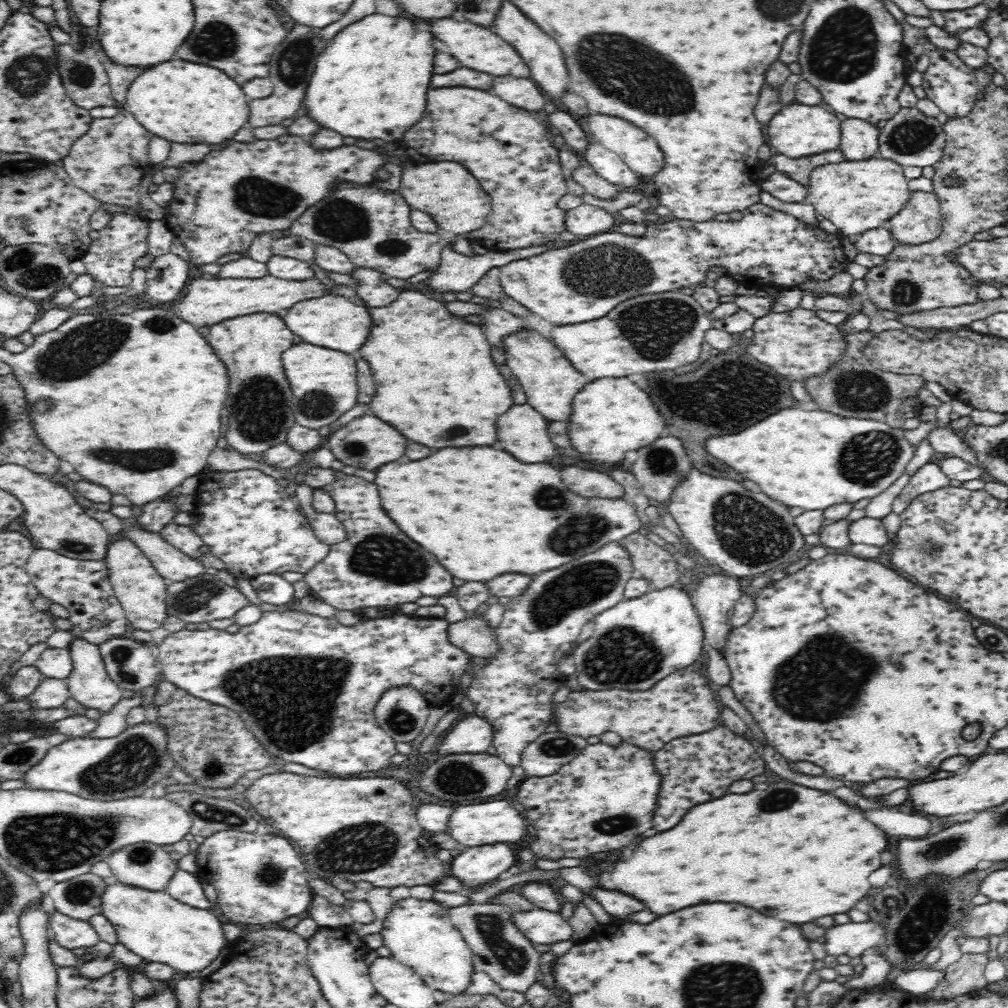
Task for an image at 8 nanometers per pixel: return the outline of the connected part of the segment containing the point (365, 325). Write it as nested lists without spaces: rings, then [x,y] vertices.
[[[331,294],[294,303],[292,308],[286,309],[282,319],[288,329],[302,339],[302,343],[310,342],[315,346],[342,352],[356,352],[366,342],[372,328],[372,318],[362,306],[352,304],[352,300],[347,297]]]

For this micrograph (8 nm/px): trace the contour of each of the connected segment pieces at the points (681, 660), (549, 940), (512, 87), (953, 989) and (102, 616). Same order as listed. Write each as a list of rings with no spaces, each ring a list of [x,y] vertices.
[[[682,584],[674,587],[653,589],[646,594],[624,600],[616,607],[608,608],[593,618],[594,629],[590,638],[572,650],[575,675],[579,685],[586,690],[624,688],[624,690],[648,690],[665,676],[694,664],[702,654],[705,638],[700,617]]]
[[[532,910],[532,912],[514,912],[512,922],[524,933],[532,943],[552,945],[560,940],[572,940],[568,922],[560,918],[556,912],[548,910]]]
[[[496,78],[492,92],[518,108],[534,112],[542,111],[549,100],[538,88],[536,82],[530,78]]]
[[[963,954],[945,969],[944,982],[940,982],[934,990],[916,997],[945,1001],[982,990],[988,984],[984,976],[988,958],[988,954]]]
[[[46,548],[35,549],[25,564],[31,583],[43,597],[62,605],[70,613],[73,638],[100,646],[107,640],[124,637],[129,622],[113,591],[103,560],[76,560]]]

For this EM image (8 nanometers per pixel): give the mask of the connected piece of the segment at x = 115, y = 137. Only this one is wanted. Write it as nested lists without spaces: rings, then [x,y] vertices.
[[[120,108],[112,118],[95,118],[90,129],[80,136],[68,156],[59,162],[67,171],[71,181],[106,204],[138,206],[140,177],[150,167],[149,144],[153,136],[138,123],[135,116]]]

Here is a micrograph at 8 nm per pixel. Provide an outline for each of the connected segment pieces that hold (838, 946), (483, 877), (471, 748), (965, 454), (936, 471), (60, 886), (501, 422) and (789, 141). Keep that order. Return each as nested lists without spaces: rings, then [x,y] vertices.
[[[851,921],[828,927],[821,941],[830,956],[845,954],[855,958],[863,955],[866,950],[883,944],[884,932],[884,928],[873,921]]]
[[[508,844],[462,848],[462,852],[450,862],[447,871],[452,877],[462,881],[466,888],[490,884],[507,875],[507,870],[514,865],[514,850],[515,847]]]
[[[473,714],[462,719],[444,735],[443,743],[436,750],[439,756],[450,753],[485,753],[488,746],[492,745],[494,729],[486,719]]]
[[[936,427],[930,430],[930,434],[926,436],[931,442],[934,452],[942,452],[952,457],[960,457],[966,463],[981,466],[981,463],[976,457],[976,451],[964,442],[962,437],[958,436],[958,433],[954,432],[954,429],[947,427]]]
[[[927,463],[910,477],[908,484],[902,488],[902,492],[894,499],[892,512],[900,514],[908,508],[908,505],[918,495],[948,487],[949,484],[950,479],[942,473],[938,464]]]
[[[92,873],[57,883],[49,890],[55,910],[70,918],[86,920],[100,914],[101,896],[109,880]]]
[[[530,404],[512,406],[504,416],[498,418],[496,448],[510,452],[516,460],[526,464],[548,462],[556,456],[556,446],[546,428],[548,420]]]
[[[791,102],[768,122],[768,144],[775,154],[783,154],[791,159],[801,159],[826,150],[834,150],[841,143],[841,121],[834,116],[834,111],[824,104],[808,106]]]

